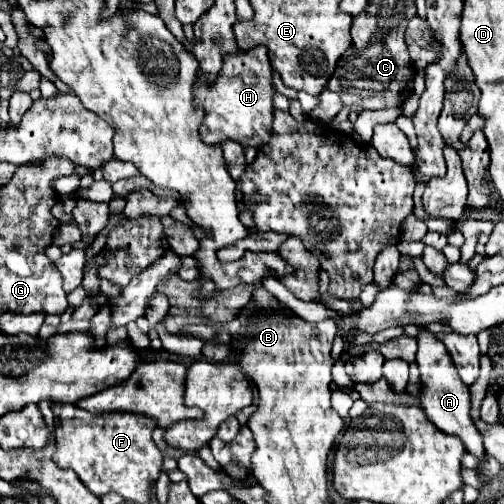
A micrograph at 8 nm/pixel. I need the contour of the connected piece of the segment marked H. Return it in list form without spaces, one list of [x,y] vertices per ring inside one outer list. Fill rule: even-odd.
[[[264,46],[224,56],[223,66],[212,86],[208,86],[204,78],[196,78],[194,82],[194,102],[196,108],[204,112],[204,120],[198,128],[202,142],[220,144],[220,140],[234,140],[244,148],[264,144],[272,132],[272,94],[272,66]]]

